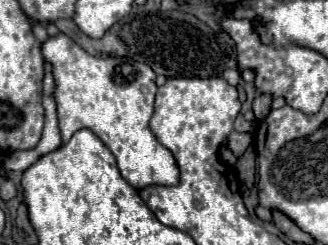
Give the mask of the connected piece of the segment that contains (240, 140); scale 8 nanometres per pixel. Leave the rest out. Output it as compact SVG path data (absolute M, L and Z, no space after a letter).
M233 132L233 134L229 136L229 140L227 140L227 148L229 148L237 158L243 156L243 152L249 148L249 144L251 144L251 136L249 136L247 132Z

